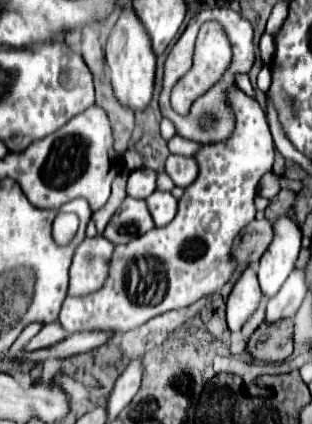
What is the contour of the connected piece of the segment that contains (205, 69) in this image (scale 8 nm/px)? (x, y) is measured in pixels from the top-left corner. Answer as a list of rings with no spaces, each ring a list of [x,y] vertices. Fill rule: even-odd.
[[[206,22],[202,24],[196,44],[194,44],[194,64],[190,68],[190,72],[178,81],[172,89],[172,108],[178,114],[188,114],[188,104],[192,104],[196,100],[196,96],[202,96],[228,68],[232,58],[232,50],[230,50],[230,42],[222,30],[222,26],[218,22]]]

